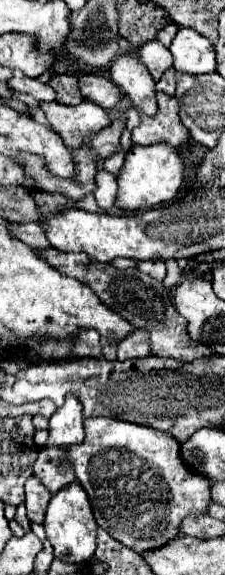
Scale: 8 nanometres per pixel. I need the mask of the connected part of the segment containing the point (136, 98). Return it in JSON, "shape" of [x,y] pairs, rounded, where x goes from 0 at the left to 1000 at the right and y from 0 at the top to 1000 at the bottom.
{"shape":[[[529,96],[493,110],[493,137],[538,151],[538,158],[582,172],[582,183],[653,203],[689,203],[698,172],[689,172],[689,141],[653,127],[609,96]]]}

